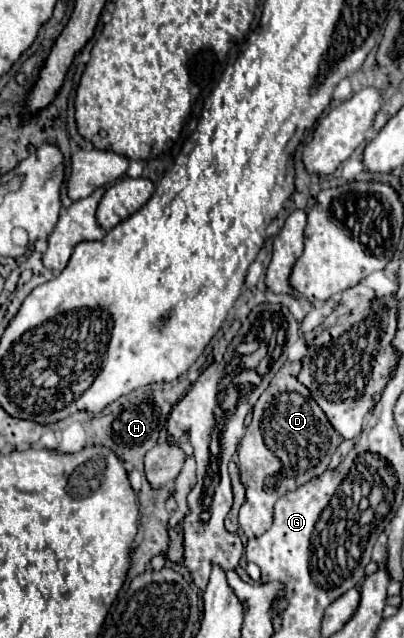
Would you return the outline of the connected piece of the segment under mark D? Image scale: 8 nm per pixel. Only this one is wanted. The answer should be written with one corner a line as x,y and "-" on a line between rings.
284,363
274,375
254,405
252,423
238,445
240,481
246,489
246,503
240,507
238,523
248,539
260,537
270,527
272,507
278,497
326,471
332,453
342,441
340,433
310,397
310,391
296,381
298,369
300,363

